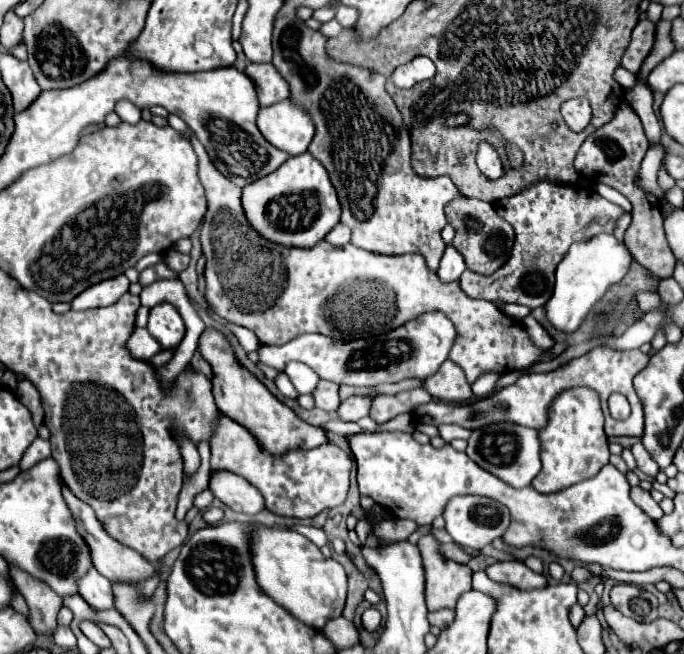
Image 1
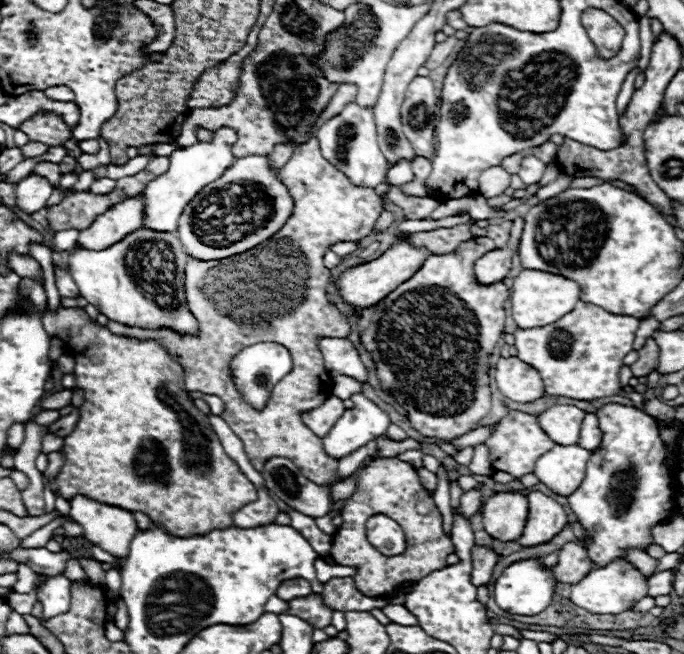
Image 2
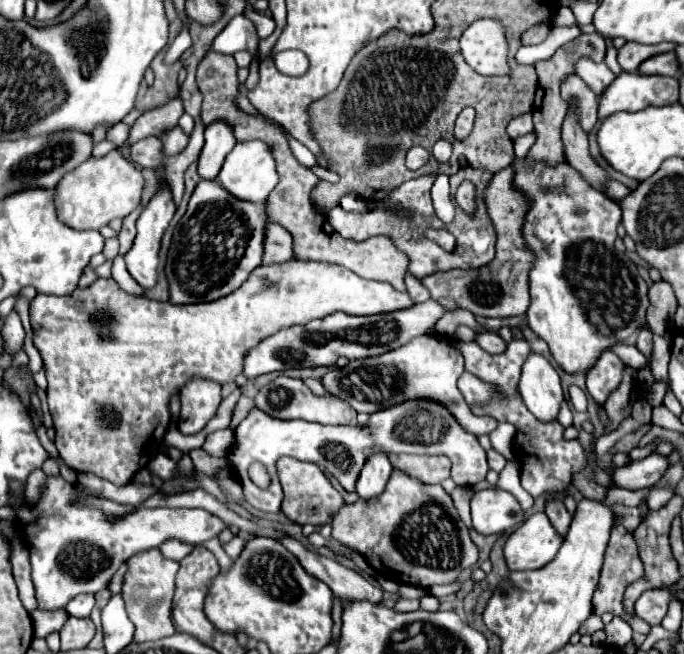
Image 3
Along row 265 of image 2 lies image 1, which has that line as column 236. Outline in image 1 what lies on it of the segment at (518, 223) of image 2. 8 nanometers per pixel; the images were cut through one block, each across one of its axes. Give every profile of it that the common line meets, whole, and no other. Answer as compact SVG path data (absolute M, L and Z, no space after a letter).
M232 472L212 474L210 488L218 500L222 500L226 506L230 506L236 512L256 516L260 510L264 510L262 494L242 476L236 476Z

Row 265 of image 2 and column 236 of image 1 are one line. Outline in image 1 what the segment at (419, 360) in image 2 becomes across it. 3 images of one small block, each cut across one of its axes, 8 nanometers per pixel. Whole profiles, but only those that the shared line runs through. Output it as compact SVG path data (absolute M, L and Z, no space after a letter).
M222 416L218 428L214 430L212 446L212 472L228 470L242 478L246 478L252 486L260 490L266 500L266 508L280 516L294 516L294 518L312 518L322 510L330 510L340 506L346 500L352 457L349 453L332 444L323 444L312 450L292 450L282 456L266 454L234 420Z

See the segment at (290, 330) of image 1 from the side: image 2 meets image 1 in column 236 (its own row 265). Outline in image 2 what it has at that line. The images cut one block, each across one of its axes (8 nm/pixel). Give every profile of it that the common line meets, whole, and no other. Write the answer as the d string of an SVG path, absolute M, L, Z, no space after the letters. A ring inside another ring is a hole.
M312 138L308 144L302 144L294 150L292 158L284 164L284 168L278 170L278 178L284 182L288 192L292 194L294 200L294 210L288 218L288 222L268 240L262 244L230 256L222 260L210 260L210 262L200 262L188 258L186 264L186 298L188 298L188 308L190 312L200 320L200 336L172 336L172 330L140 330L140 328L128 328L118 322L108 322L108 330L112 334L120 334L126 338L136 338L136 340L156 340L166 346L168 354L178 358L180 366L184 368L184 386L188 390L198 390L202 394L216 394L224 402L224 412L220 414L228 426L232 426L234 434L242 440L244 450L248 458L252 460L252 466L256 470L264 468L264 462L282 456L292 460L302 474L316 482L316 484L330 484L332 478L336 478L338 472L338 460L328 456L322 448L322 440L308 430L300 414L306 410L312 410L314 406L320 406L326 402L326 398L332 396L332 378L324 368L324 356L318 348L320 338L346 338L350 334L350 322L348 316L342 314L330 300L328 300L328 284L330 284L330 270L324 266L324 254L330 250L332 244L336 242L350 242L350 240L360 240L370 234L370 226L376 224L380 216L380 196L372 188L360 188L352 186L350 180L340 174L328 160L322 158L318 150L318 140ZM300 254L306 258L308 268L300 268ZM256 342L280 342L282 346L288 346L294 368L288 376L282 378L272 390L272 398L268 400L268 406L258 412L250 408L246 402L242 402L240 394L236 392L232 378L230 378L230 360L244 350L246 346L252 346Z

